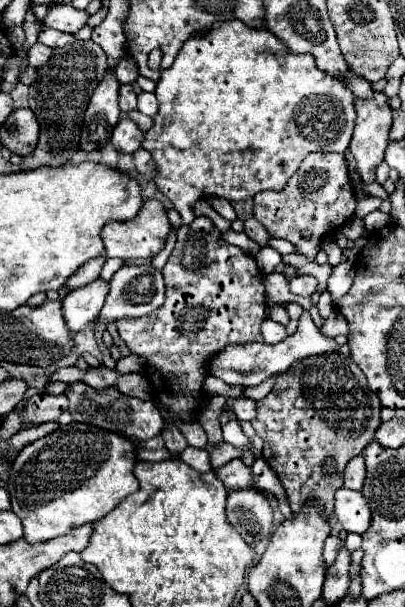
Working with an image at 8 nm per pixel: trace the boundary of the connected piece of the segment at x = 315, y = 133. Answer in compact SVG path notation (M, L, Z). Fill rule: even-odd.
M221 21L215 23L205 35L197 35L191 37L183 43L181 51L175 57L175 63L165 69L161 73L161 79L157 81L157 89L155 89L157 101L159 101L159 111L155 115L153 127L145 133L145 141L143 141L143 149L147 149L157 167L159 167L159 175L155 177L157 187L173 201L175 209L181 213L183 217L183 225L189 225L195 219L193 213L193 205L199 199L205 197L223 197L227 201L245 201L249 197L255 197L259 191L283 191L285 183L291 179L291 175L299 169L301 161L313 153L313 151L335 151L335 153L347 153L351 135L353 135L353 121L355 121L355 103L353 103L353 95L349 93L349 89L341 83L341 79L335 79L331 75L325 75L317 69L315 61L311 55L293 55L287 51L287 47L267 29L251 29L241 21Z

